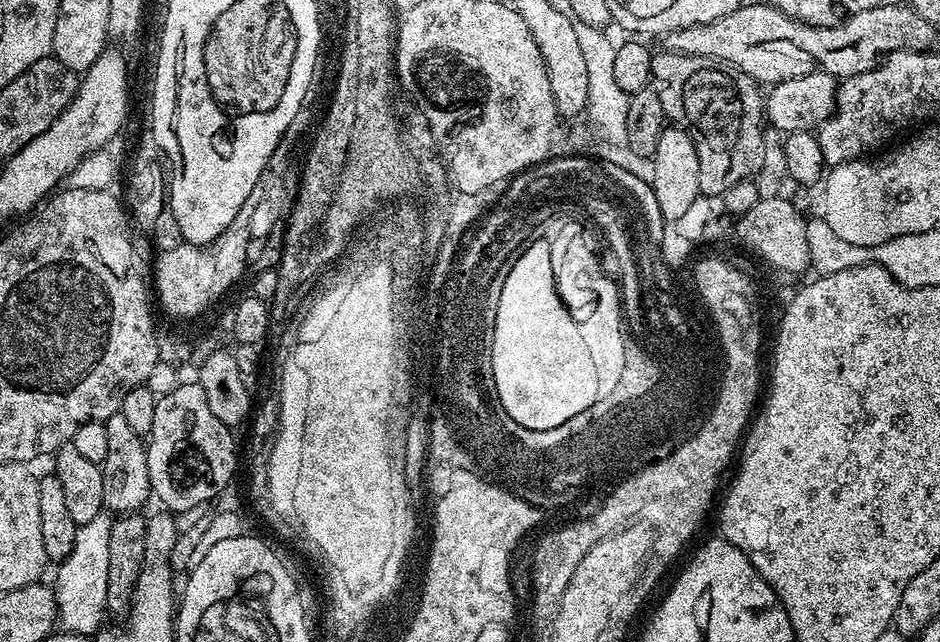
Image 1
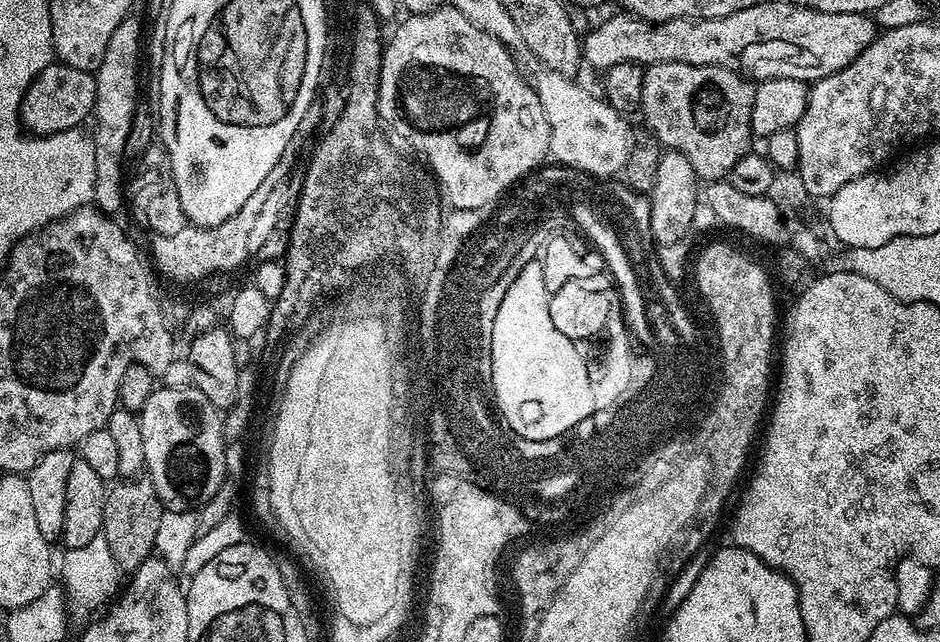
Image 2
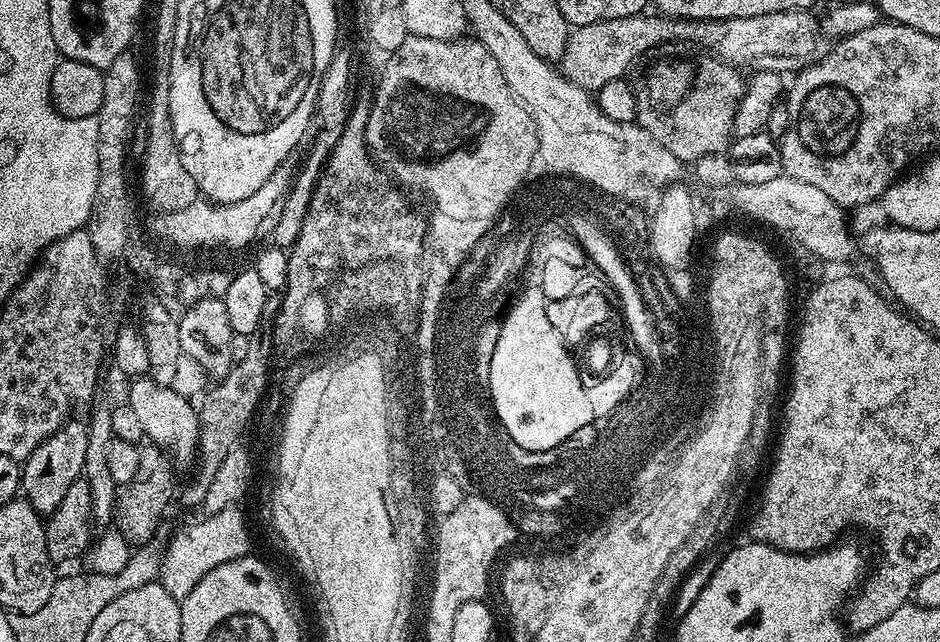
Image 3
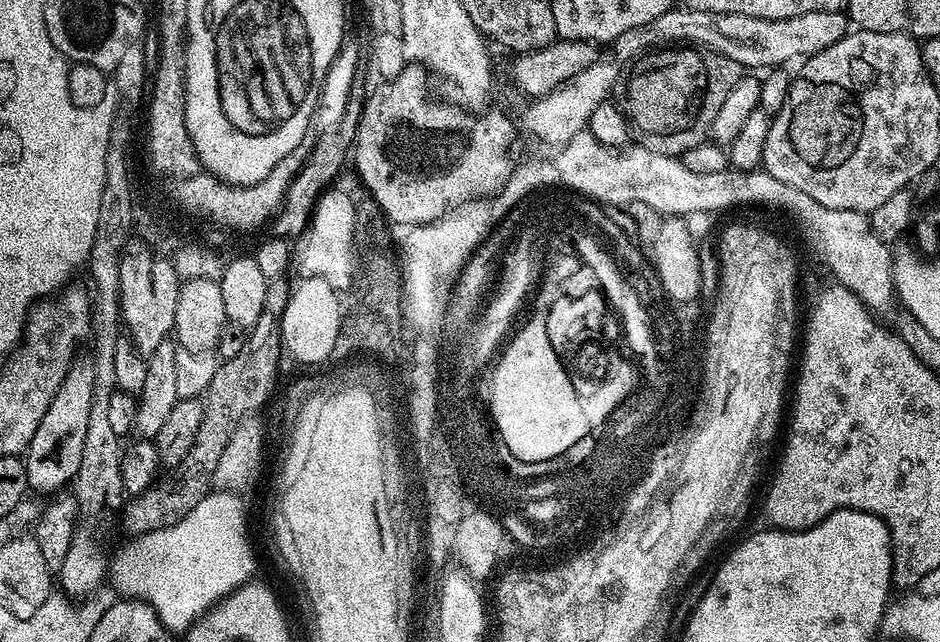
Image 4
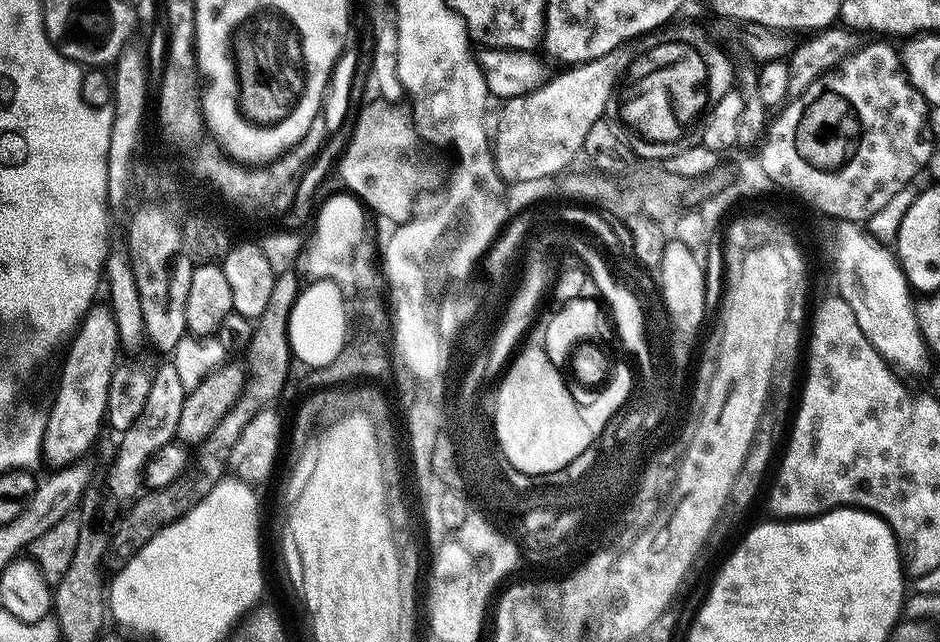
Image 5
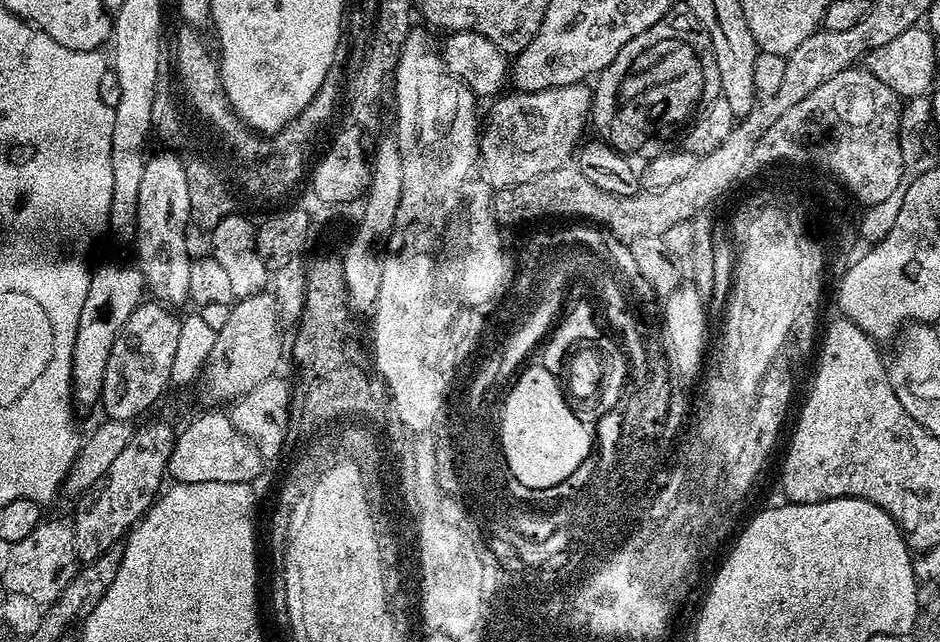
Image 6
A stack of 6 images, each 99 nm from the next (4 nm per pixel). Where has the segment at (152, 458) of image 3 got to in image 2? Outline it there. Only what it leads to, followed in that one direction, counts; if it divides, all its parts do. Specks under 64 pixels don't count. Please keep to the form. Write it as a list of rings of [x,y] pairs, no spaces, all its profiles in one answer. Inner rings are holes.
[[[124,478],[108,488],[102,535],[106,538],[110,554],[114,554],[114,562],[121,573],[135,572],[138,566],[142,566],[142,562],[146,562],[148,556],[156,552],[158,524],[165,511],[151,480],[147,478]]]

